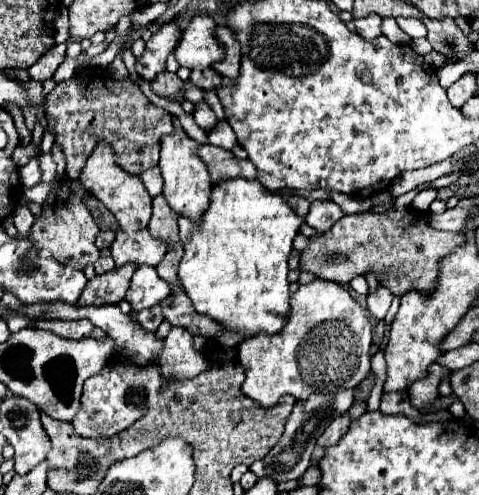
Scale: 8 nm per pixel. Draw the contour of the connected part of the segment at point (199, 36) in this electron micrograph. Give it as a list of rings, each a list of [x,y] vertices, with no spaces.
[[[208,15],[192,17],[174,51],[174,57],[182,67],[210,67],[224,57],[224,49],[214,37],[214,25],[216,23]]]

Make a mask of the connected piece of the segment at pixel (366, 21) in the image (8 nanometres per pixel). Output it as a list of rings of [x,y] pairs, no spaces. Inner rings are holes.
[[[378,15],[354,19],[356,31],[358,31],[358,35],[362,35],[362,39],[376,39],[380,35],[380,23],[382,23],[382,19]]]

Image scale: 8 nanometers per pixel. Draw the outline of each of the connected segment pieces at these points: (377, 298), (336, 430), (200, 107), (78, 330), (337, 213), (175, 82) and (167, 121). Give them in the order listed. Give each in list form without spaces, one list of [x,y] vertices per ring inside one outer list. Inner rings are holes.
[[[380,287],[376,293],[368,295],[368,311],[376,317],[376,319],[384,319],[388,309],[392,303],[392,295],[386,287]]]
[[[342,413],[342,415],[338,415],[338,417],[336,417],[328,427],[326,427],[324,435],[318,439],[318,447],[314,449],[314,459],[312,459],[312,463],[318,463],[318,461],[322,459],[326,447],[338,443],[338,439],[348,431],[350,423],[352,423],[350,415],[348,415],[348,413]]]
[[[202,101],[202,103],[198,103],[196,107],[194,107],[194,119],[196,119],[196,123],[202,127],[202,129],[206,129],[206,131],[212,131],[214,129],[214,125],[216,125],[216,115],[214,115],[214,111]]]
[[[38,319],[38,321],[32,321],[28,327],[52,331],[52,333],[56,333],[60,337],[66,337],[66,339],[84,339],[84,337],[90,337],[90,331],[92,331],[94,325],[88,319],[78,319],[78,321]]]
[[[314,201],[310,205],[310,213],[306,215],[306,223],[318,233],[324,233],[342,217],[344,213],[334,201]]]
[[[168,71],[160,73],[160,75],[150,83],[150,87],[152,87],[152,91],[154,91],[156,95],[168,97],[168,99],[178,101],[178,103],[184,101],[184,97],[182,97],[182,81],[178,79],[176,73],[168,73]]]
[[[76,73],[76,77],[58,83],[48,95],[46,121],[56,131],[56,143],[66,155],[66,171],[70,179],[78,179],[86,159],[100,139],[110,143],[116,151],[118,165],[140,175],[156,167],[160,157],[160,137],[174,129],[172,115],[156,107],[142,89],[132,81],[116,81],[104,73]]]

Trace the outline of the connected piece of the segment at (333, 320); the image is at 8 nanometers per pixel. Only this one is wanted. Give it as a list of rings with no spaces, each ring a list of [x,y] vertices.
[[[314,279],[314,281],[310,281],[310,283],[306,283],[306,285],[300,285],[298,287],[298,291],[296,293],[292,293],[292,297],[290,297],[290,317],[288,317],[288,321],[286,321],[286,325],[284,325],[284,329],[282,331],[278,331],[278,333],[274,333],[274,335],[270,335],[270,333],[256,333],[256,335],[252,335],[250,339],[246,339],[240,347],[238,347],[238,359],[240,359],[240,363],[242,363],[242,367],[244,367],[244,371],[246,371],[246,381],[244,381],[244,385],[242,385],[242,391],[244,391],[244,395],[246,397],[250,397],[250,399],[254,399],[254,401],[258,401],[262,407],[266,407],[266,409],[270,409],[270,407],[274,407],[276,403],[278,403],[278,399],[282,397],[282,395],[294,395],[296,399],[308,399],[312,393],[330,393],[332,389],[336,389],[336,387],[340,387],[340,389],[354,389],[354,387],[358,387],[368,375],[370,375],[370,357],[368,357],[368,351],[370,351],[370,343],[372,343],[372,323],[370,323],[370,319],[368,319],[368,313],[366,313],[366,309],[364,307],[360,307],[360,303],[350,295],[350,291],[344,287],[344,285],[338,285],[338,283],[330,283],[330,281],[324,281],[324,279]]]

